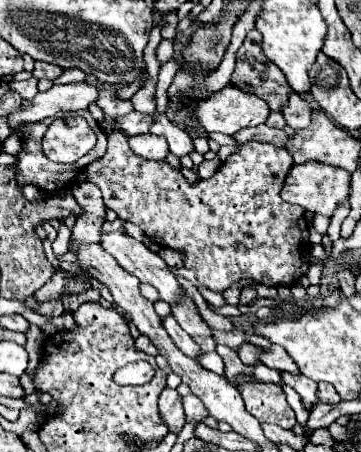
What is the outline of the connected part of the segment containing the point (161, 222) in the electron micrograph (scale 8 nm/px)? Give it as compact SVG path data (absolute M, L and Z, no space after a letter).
M120 138L118 144L122 144L118 156L120 160L106 160L104 156L98 162L92 162L88 180L100 186L106 206L112 208L118 218L142 228L142 232L152 242L182 252L184 268L192 268L198 282L202 282L206 288L214 292L224 292L240 278L254 278L256 282L266 286L290 286L308 272L310 242L304 208L288 204L280 198L284 180L294 166L292 156L284 148L266 142L246 142L236 154L226 160L226 164L218 168L212 178L188 184L180 170L174 170L166 160L141 158L130 150L126 138Z

